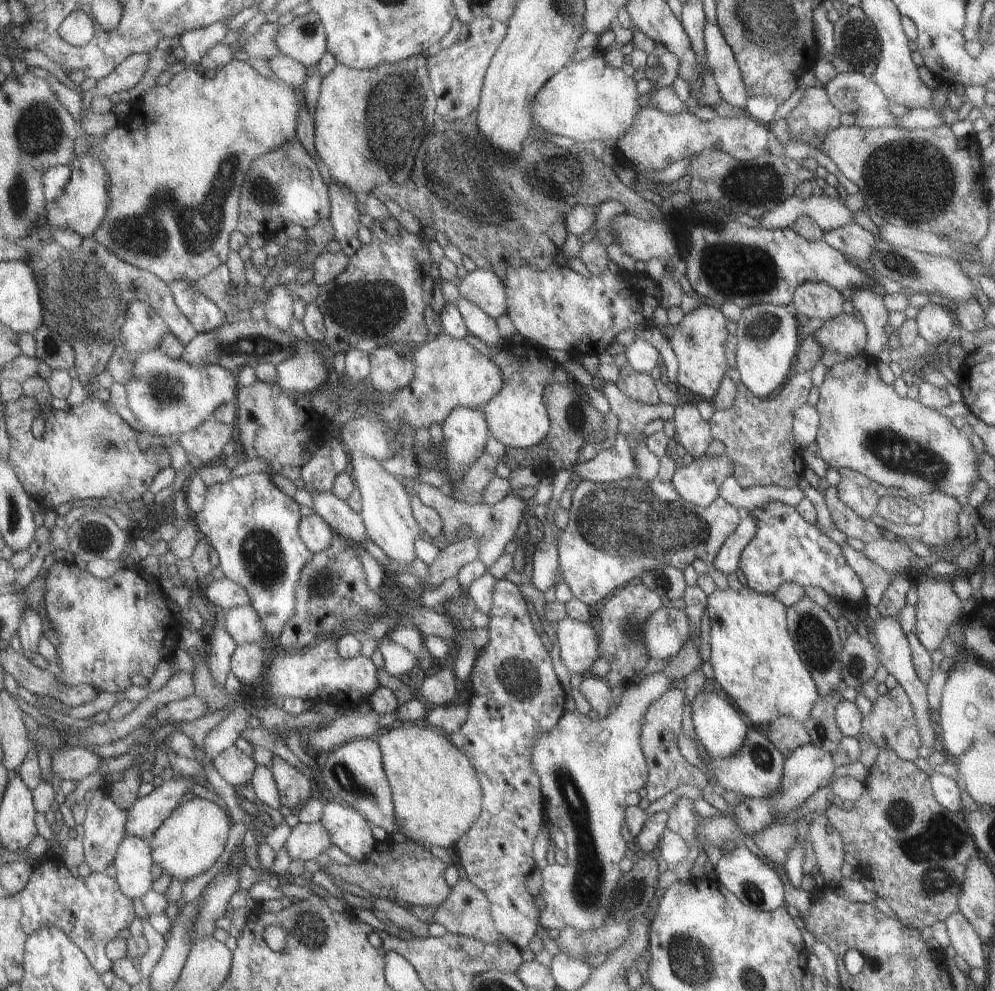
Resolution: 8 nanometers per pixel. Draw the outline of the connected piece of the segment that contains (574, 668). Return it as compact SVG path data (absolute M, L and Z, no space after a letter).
M568 619L554 625L555 640L561 663L569 676L587 674L588 668L598 658L597 634L586 622Z

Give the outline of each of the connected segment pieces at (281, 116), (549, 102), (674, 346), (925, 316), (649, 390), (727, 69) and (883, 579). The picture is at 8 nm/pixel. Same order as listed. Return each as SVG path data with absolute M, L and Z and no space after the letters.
M235 58L222 70L216 72L215 78L209 79L203 73L197 73L194 69L184 69L173 75L164 86L154 87L144 99L144 119L137 130L133 130L129 136L125 136L125 126L116 126L101 136L96 136L95 142L89 147L95 150L99 160L103 160L107 172L110 173L110 198L111 208L107 212L106 219L94 236L101 244L105 244L121 260L136 265L138 268L153 272L155 276L165 280L167 283L173 280L187 278L187 280L202 280L211 274L221 264L226 265L231 255L231 234L238 230L241 219L240 200L242 196L242 185L245 183L251 164L267 152L273 152L277 148L283 148L285 144L295 140L299 124L299 112L302 111L305 103L305 92L301 88L293 88L291 84L284 84L272 76L265 78L261 76L253 66L247 62L241 62Z
M598 51L575 64L563 64L563 67L539 88L534 97L534 104L531 104L531 120L534 121L535 128L541 128L547 134L560 135L579 142L600 141L614 147L617 138L625 134L641 108L637 102L639 94L635 90L635 84L632 78L625 76L620 69L607 66L602 52Z
M701 303L677 322L675 332L667 339L678 364L674 383L690 393L699 395L708 402L719 387L724 372L728 368L723 352L723 344L727 338L727 319L721 314L718 306L712 303Z
M932 303L919 307L914 320L918 335L929 347L941 345L947 339L952 326L956 325L954 318L947 314L947 310Z
M625 365L619 368L619 376L613 384L625 398L653 406L659 403L653 381L647 374L637 374Z
M705 24L703 28L705 60L711 69L711 76L719 94L719 100L744 110L748 97L741 82L737 64L732 52L725 44L723 36L715 24Z
M841 543L840 548L845 563L863 584L863 600L867 606L876 607L893 574L875 566L846 543Z

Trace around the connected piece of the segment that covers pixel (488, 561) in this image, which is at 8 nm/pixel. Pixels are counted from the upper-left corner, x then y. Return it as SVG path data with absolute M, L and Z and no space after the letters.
M421 482L414 488L413 492L415 492L415 496L417 496L421 503L426 505L427 508L435 508L435 510L441 514L443 526L445 526L447 520L457 518L458 521L466 523L473 534L477 534L477 538L479 538L478 560L481 560L486 568L491 568L493 563L497 562L499 556L505 554L505 546L511 543L526 505L525 500L521 500L519 496L513 493L495 505L489 505L483 502L481 502L481 504L469 504L469 502L456 500L451 495L447 496L443 489L439 490L439 488L431 486L431 484L427 482Z

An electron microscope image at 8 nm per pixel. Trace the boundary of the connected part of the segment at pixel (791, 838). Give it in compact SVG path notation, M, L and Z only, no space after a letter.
M795 822L783 825L772 823L763 828L762 832L755 832L755 835L751 836L751 840L765 858L781 865L785 862L787 848L795 842L795 838L797 838Z

